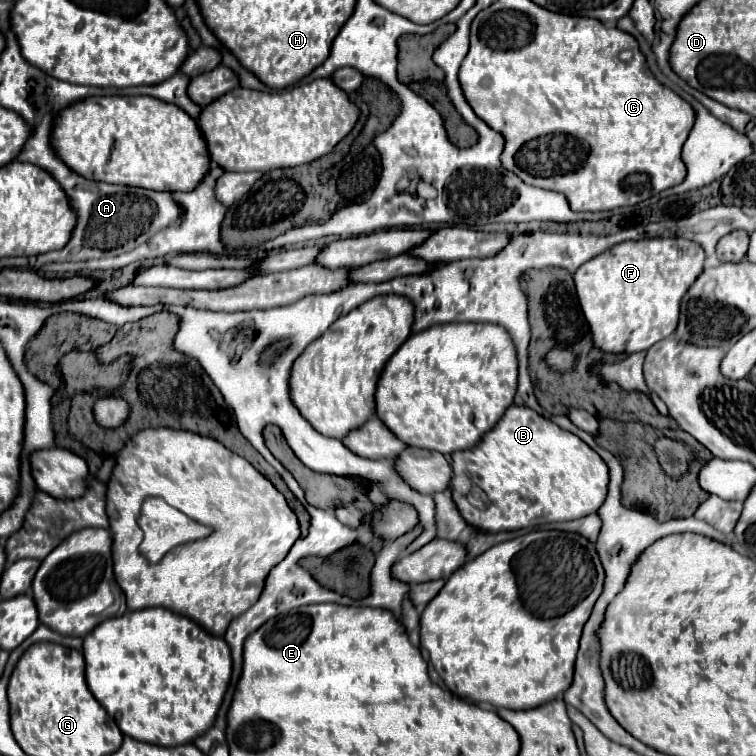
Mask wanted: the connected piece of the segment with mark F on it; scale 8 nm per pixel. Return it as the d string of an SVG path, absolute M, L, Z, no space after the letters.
M682 237L622 241L582 263L574 273L574 283L594 345L606 353L636 353L672 335L680 297L702 273L702 265L704 249Z

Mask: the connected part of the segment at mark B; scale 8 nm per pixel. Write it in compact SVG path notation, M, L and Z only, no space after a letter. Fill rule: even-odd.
M510 405L490 433L472 449L450 455L452 501L464 521L486 533L516 531L542 523L574 521L600 509L608 491L608 467L582 439L560 429L528 407Z

